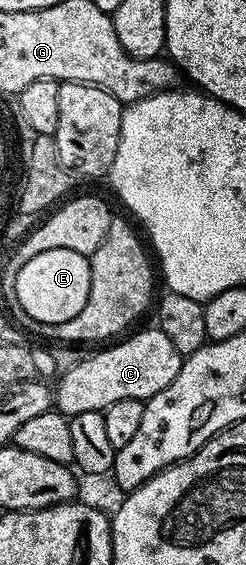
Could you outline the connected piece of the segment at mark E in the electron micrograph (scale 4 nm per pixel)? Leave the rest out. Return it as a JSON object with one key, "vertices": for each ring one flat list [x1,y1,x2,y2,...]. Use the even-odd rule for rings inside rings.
{"vertices":[[57,249,32,255,16,275,16,296,24,311,41,325,68,323,88,303,90,290,90,258,85,253]]}

